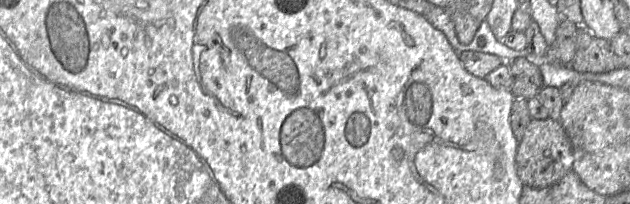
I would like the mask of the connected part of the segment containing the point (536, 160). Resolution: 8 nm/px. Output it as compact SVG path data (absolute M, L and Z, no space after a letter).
M532 119L517 147L516 167L522 183L533 188L546 188L561 180L570 170L574 161L570 139L558 120Z

